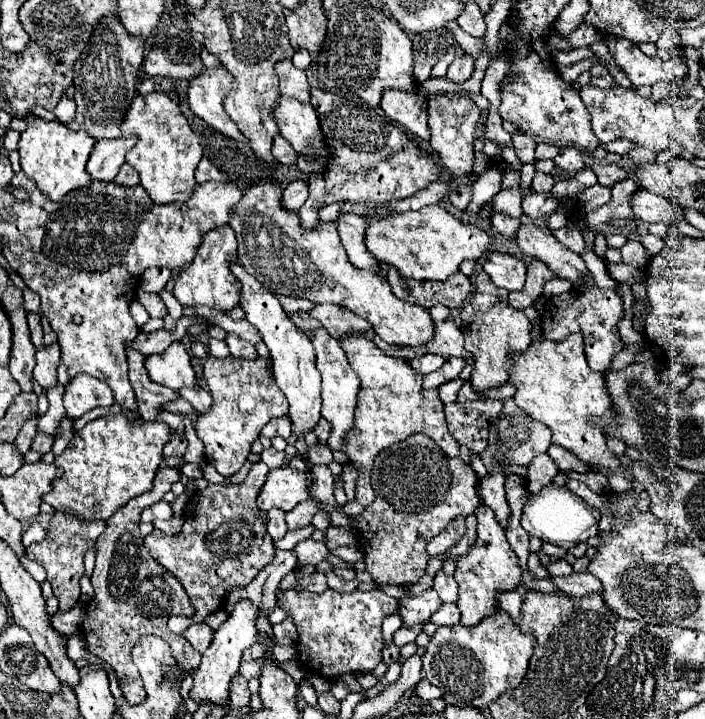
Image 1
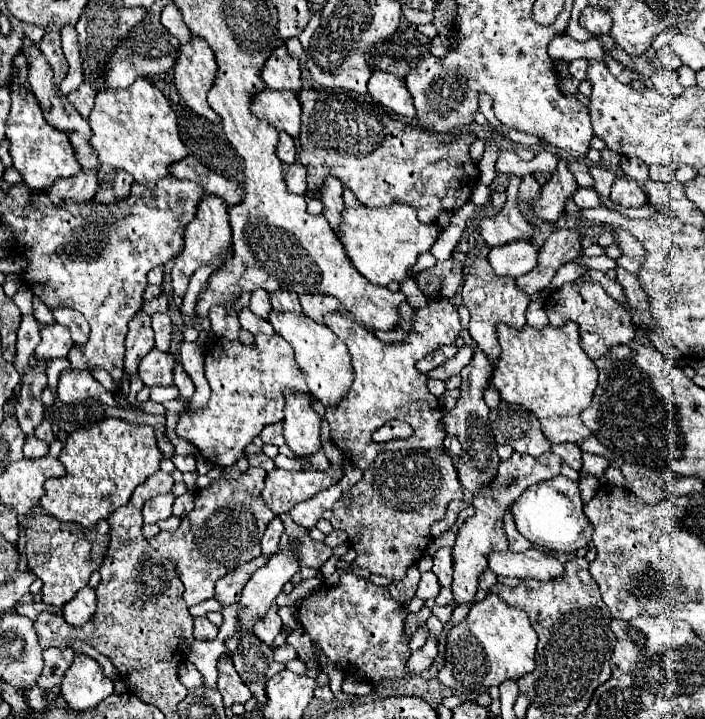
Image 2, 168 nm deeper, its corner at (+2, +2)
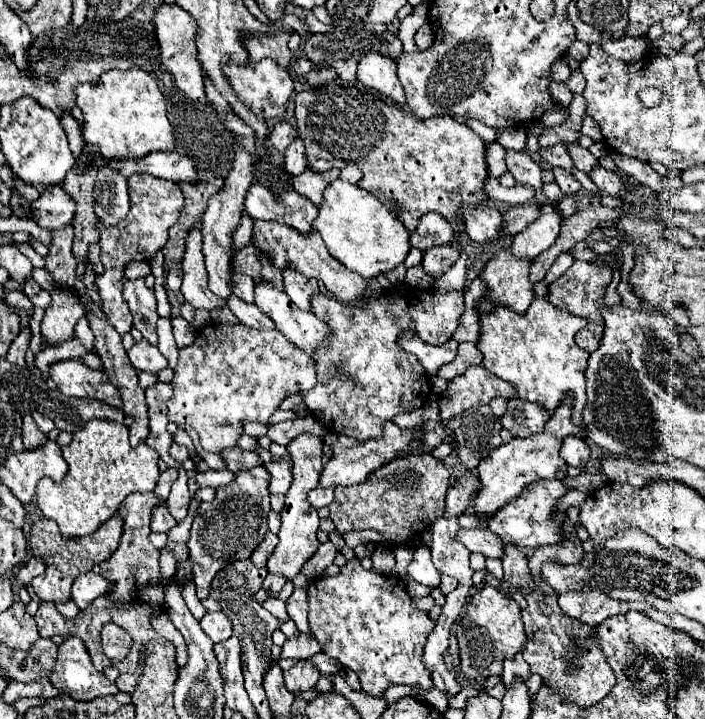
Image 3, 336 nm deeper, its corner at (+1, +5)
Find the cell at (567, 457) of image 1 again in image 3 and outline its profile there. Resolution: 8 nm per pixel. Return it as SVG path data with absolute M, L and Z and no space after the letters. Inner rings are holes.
M567 437L563 441L563 447L561 447L561 457L567 461L567 465L583 469L585 463L589 461L589 445L587 445L587 441L581 439L581 437Z

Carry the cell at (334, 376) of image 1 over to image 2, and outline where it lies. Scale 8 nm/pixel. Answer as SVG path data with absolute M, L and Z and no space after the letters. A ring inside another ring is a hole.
M270 312L268 322L274 326L274 330L286 342L292 344L296 362L300 364L300 368L304 372L304 380L306 380L312 396L318 398L326 408L336 408L340 404L340 400L346 396L346 390L350 390L352 380L354 380L350 354L348 354L344 342L340 342L328 326L316 324L312 318L306 318L304 314L298 316L298 314L290 314L290 312Z

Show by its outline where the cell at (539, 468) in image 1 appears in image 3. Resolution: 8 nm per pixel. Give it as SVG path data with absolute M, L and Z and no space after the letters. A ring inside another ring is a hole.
M567 393L563 397L563 403L557 407L557 411L551 415L549 423L545 425L545 431L541 431L539 435L533 435L533 437L527 437L527 439L513 437L509 443L503 443L501 447L493 449L487 455L487 459L483 459L479 463L477 473L481 479L481 491L477 493L477 497L473 501L477 513L495 513L505 503L511 503L513 499L517 499L523 493L523 489L535 481L567 477L567 463L559 455L561 443L569 435L583 435L587 431L585 425L581 427L571 421L571 413L573 413L571 401L573 401L573 395Z

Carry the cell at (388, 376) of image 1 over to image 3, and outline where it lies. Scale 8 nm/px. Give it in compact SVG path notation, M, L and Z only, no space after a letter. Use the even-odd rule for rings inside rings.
M399 283L381 291L385 291L383 301L371 299L361 305L341 303L323 293L311 299L311 311L329 325L329 335L313 351L313 361L317 367L317 385L301 393L303 401L315 419L331 421L333 431L355 437L359 441L381 439L383 425L387 421L391 421L397 413L419 409L425 401L425 391L431 391L427 373L423 371L421 363L415 359L415 355L407 353L405 349L399 349L397 337L403 331L411 329L425 343L441 345L453 337L459 325L459 317L463 315L463 291L439 293L435 289L415 289L407 283Z

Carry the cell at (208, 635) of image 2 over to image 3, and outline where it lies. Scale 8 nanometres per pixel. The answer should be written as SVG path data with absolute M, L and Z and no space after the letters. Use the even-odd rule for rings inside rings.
M215 611L215 613L205 613L205 617L199 621L203 631L209 635L209 639L213 643L223 643L233 635L231 629L231 621L223 611Z

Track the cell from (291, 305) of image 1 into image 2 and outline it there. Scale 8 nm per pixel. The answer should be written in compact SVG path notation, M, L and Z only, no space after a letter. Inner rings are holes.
M254 290L252 296L250 296L250 306L248 306L256 316L260 318L266 318L272 310L272 304L270 304L270 292L268 290Z

